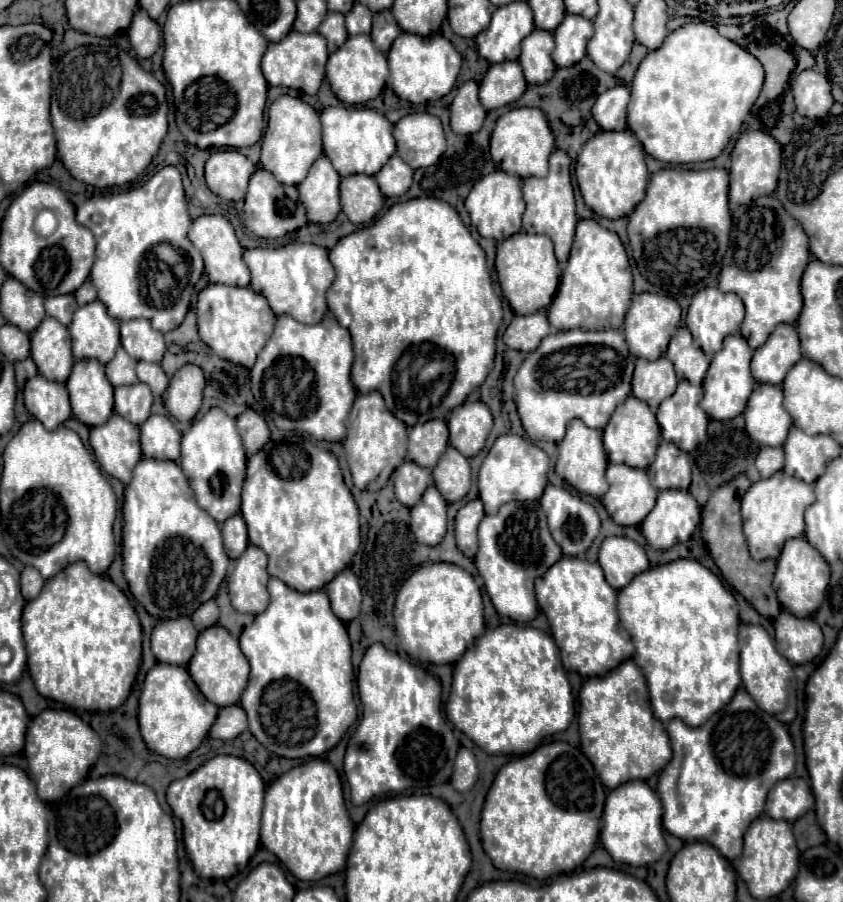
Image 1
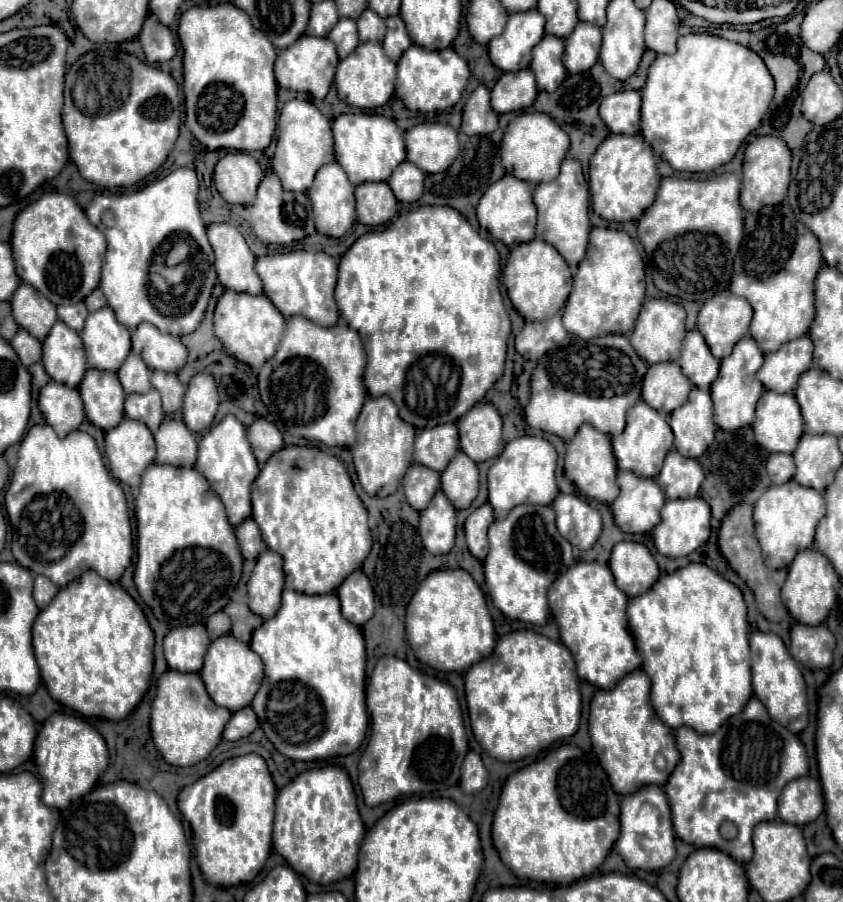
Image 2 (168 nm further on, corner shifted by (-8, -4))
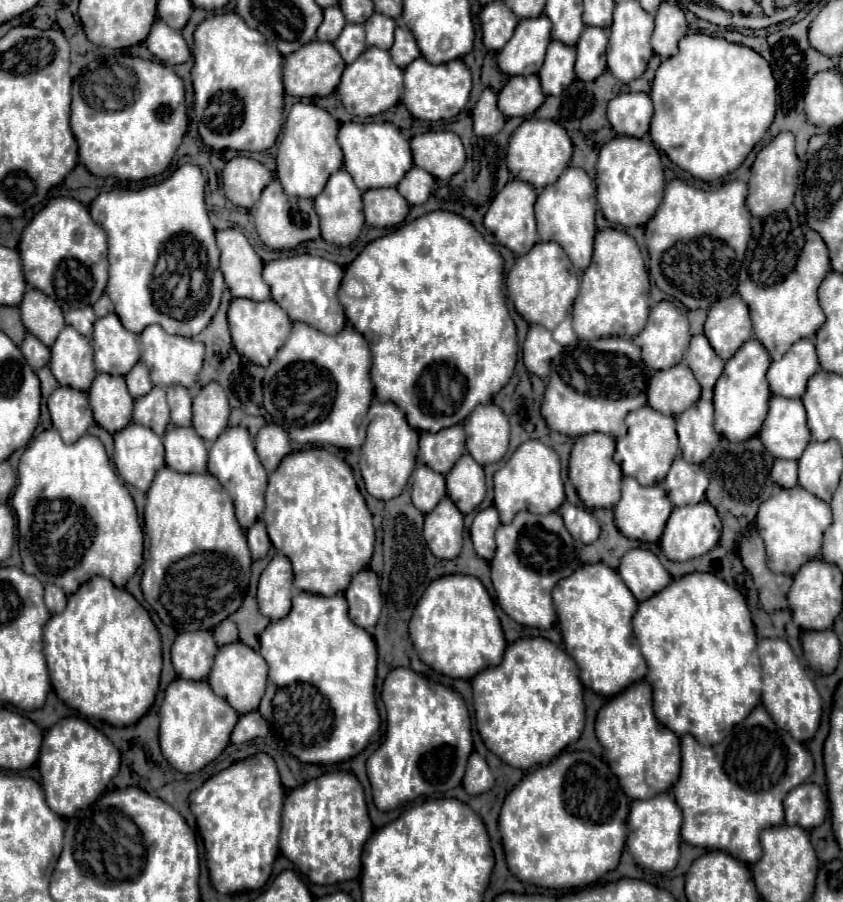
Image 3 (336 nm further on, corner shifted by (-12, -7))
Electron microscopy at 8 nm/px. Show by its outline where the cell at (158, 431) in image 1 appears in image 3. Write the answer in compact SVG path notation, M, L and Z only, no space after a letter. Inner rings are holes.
M172 427L164 435L166 465L180 473L204 473L208 461L208 445L192 427Z

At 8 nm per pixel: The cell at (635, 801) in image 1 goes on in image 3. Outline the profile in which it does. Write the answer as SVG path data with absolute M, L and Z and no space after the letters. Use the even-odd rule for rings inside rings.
M660 793L652 799L632 801L628 815L628 839L626 849L634 861L656 873L672 871L680 855L680 823L682 815L670 793Z

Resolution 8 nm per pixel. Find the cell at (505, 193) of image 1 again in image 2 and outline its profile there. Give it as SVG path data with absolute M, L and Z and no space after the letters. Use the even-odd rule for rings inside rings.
M506 174L496 184L492 184L492 188L488 188L488 192L484 192L484 196L476 208L476 214L478 214L480 228L488 230L492 234L492 238L504 242L510 248L514 244L524 244L534 238L536 206L532 200L532 186L524 180L516 180L512 174Z

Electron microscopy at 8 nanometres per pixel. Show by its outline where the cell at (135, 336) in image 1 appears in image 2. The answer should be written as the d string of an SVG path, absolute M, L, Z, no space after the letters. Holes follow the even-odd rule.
M144 322L132 332L132 352L136 352L150 370L162 370L176 374L182 370L188 358L188 348L178 336L162 334L150 322Z

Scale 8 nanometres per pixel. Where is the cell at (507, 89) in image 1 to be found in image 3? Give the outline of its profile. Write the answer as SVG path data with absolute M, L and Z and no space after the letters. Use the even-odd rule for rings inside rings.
M538 75L512 77L498 93L498 107L506 117L528 117L544 103L544 97Z

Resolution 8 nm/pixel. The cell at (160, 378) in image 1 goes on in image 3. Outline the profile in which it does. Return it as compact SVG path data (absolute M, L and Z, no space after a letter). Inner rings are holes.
M172 385L166 387L168 393L168 407L170 407L170 421L178 427L188 427L192 421L192 395L186 387Z

